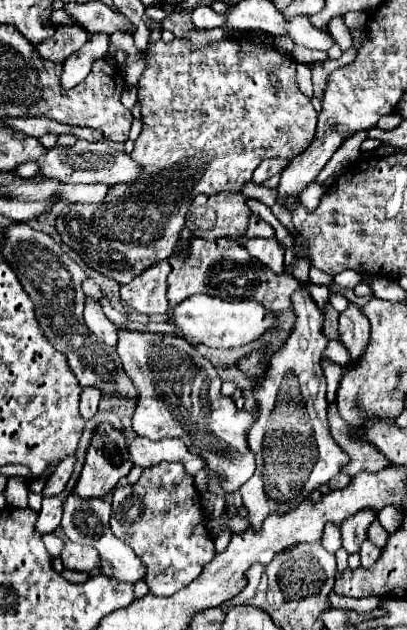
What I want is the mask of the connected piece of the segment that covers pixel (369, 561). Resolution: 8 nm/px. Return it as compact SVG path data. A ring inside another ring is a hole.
M365 540L365 542L361 544L359 556L361 556L361 566L363 566L363 568L371 568L371 566L379 560L379 556L381 556L381 548L377 548L375 544L371 544L369 540Z

